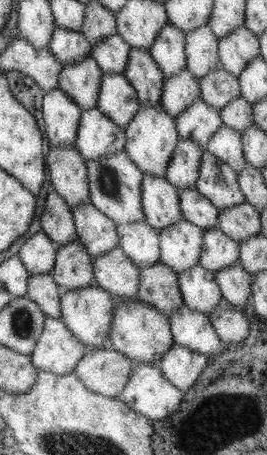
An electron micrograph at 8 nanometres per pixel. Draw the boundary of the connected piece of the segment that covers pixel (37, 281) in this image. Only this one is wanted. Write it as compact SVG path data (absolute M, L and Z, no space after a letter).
M48 272L30 276L26 297L34 301L47 317L61 319L62 292L53 275Z

